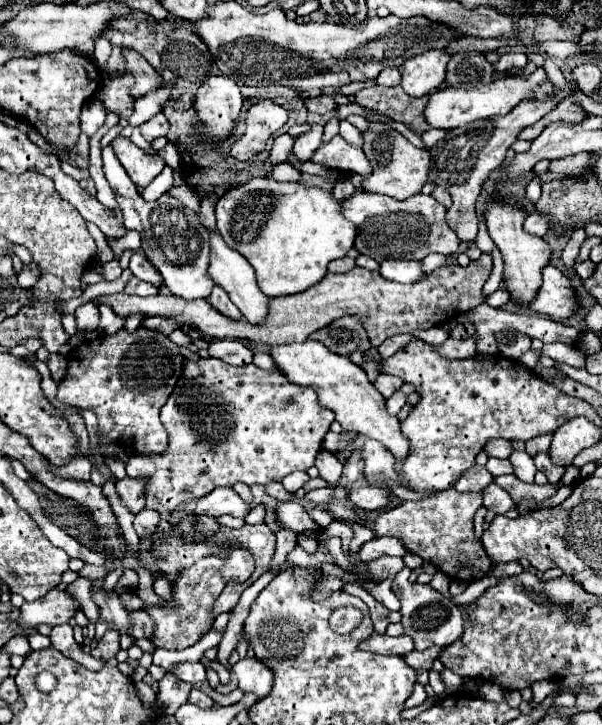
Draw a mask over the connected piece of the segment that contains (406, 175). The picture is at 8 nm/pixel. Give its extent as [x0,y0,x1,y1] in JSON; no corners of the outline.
[363,120,429,200]

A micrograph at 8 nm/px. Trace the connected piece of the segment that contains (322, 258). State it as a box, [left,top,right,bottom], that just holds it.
[217,178,357,296]

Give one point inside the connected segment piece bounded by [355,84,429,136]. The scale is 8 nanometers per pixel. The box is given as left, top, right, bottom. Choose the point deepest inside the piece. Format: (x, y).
(394, 102)

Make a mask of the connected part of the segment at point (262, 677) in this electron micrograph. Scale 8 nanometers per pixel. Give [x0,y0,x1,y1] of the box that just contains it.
[233,658,273,698]

